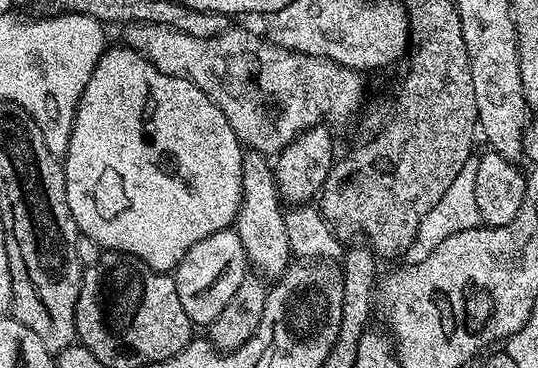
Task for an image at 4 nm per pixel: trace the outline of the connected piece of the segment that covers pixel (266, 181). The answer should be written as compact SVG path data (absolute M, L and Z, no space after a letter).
M244 152L243 198L239 204L239 213L235 216L233 228L241 239L241 247L245 247L248 266L256 274L267 279L282 277L288 265L293 261L293 254L289 247L289 235L285 235L284 212L279 188L275 185L275 171L272 162L262 153Z

